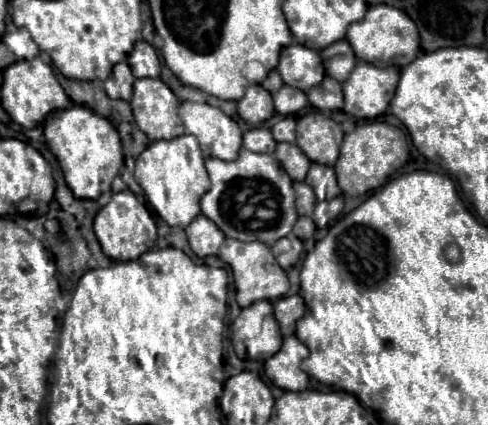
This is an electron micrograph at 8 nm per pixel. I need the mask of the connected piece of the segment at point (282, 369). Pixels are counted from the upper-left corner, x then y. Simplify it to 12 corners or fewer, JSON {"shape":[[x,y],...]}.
{"shape":[[295,336],[265,360],[265,376],[283,390],[305,390],[307,354]]}

